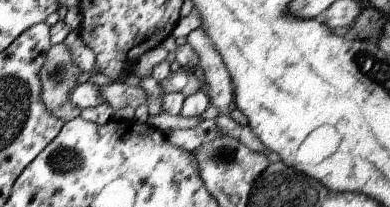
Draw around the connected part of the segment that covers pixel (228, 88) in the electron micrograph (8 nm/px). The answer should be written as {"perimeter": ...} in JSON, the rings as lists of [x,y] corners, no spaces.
{"perimeter":[[[201,28],[186,33],[186,42],[197,52],[199,65],[203,68],[204,76],[209,90],[210,106],[219,110],[219,115],[230,116],[233,105],[233,87],[231,78],[221,54],[215,50],[213,42]]]}

